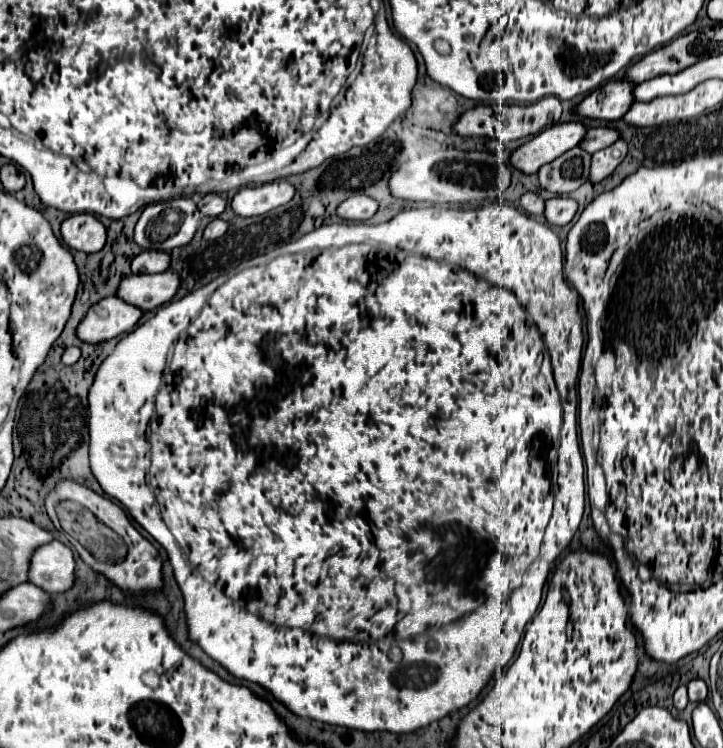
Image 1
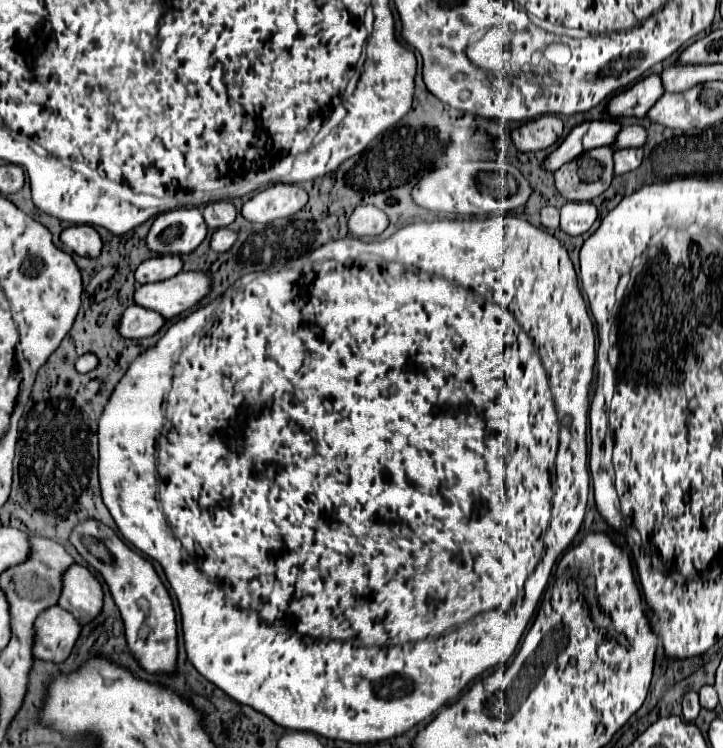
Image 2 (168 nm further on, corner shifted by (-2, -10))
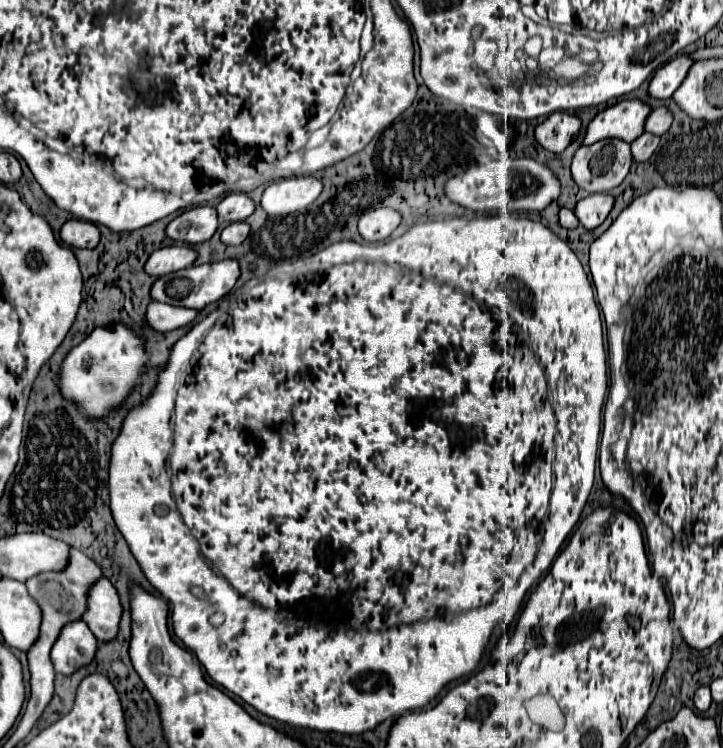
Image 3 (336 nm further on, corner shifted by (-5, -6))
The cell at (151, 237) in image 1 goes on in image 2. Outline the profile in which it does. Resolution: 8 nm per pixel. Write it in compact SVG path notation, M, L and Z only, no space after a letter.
M178 208L156 216L146 246L158 254L190 254L206 238L206 224L198 208Z

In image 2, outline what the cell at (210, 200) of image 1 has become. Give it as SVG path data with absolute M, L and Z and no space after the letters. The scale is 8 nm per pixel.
M210 202L202 208L202 216L206 226L216 230L216 228L224 228L232 224L236 218L236 210L230 202Z

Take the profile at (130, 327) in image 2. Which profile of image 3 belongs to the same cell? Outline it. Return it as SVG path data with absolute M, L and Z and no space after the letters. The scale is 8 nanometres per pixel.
M151 302L147 310L147 320L151 328L157 332L169 332L181 326L187 326L189 322L195 320L199 310L189 310L181 306L171 306L171 304L161 304L161 302Z

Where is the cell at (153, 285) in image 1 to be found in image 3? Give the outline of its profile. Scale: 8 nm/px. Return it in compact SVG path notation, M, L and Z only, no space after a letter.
M227 258L227 260L221 260L221 262L213 262L213 264L189 266L185 270L157 278L157 282L151 288L151 296L157 302L203 310L205 306L219 302L225 294L229 294L233 290L235 282L239 280L239 274L241 274L241 270L239 270L239 262L235 258Z

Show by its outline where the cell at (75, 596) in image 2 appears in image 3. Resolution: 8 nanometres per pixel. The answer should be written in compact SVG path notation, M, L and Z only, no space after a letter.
M107 578L95 582L89 590L87 612L83 620L99 642L111 642L117 636L121 614L123 606L113 584Z

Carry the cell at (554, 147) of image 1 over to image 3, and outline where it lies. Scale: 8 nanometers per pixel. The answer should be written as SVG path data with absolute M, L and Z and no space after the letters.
M621 100L615 106L599 112L587 126L583 144L595 144L605 138L619 138L625 142L637 140L645 132L645 118L651 114L649 104L641 100Z

